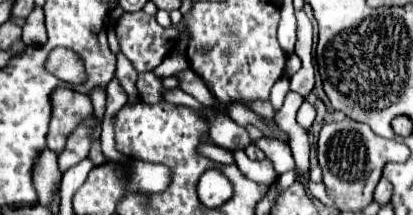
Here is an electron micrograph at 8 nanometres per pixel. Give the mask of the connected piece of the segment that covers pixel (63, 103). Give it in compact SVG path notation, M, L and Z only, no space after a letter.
M57 89L51 95L53 105L53 117L49 123L49 135L47 135L47 147L55 153L61 153L65 149L65 143L69 135L91 117L93 105L87 95L81 95L73 89Z

